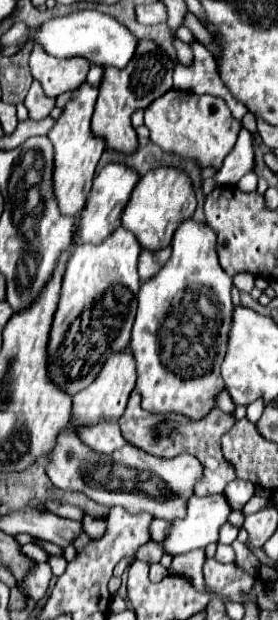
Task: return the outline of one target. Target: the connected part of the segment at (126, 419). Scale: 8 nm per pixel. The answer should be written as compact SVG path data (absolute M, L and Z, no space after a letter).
M137 391L131 393L129 405L127 405L125 413L119 417L119 427L121 427L125 441L135 445L137 449L151 453L155 457L165 457L165 459L171 459L181 453L191 453L201 461L203 477L195 485L195 495L223 493L227 483L231 483L235 479L235 471L233 471L233 467L229 467L229 463L225 463L225 459L221 455L221 445L219 445L221 435L225 431L229 431L229 427L233 427L233 423L235 423L233 415L227 415L221 409L213 409L205 419L201 419L197 423L185 423L185 419L181 419L181 415L149 415L147 411L141 411L141 395Z

